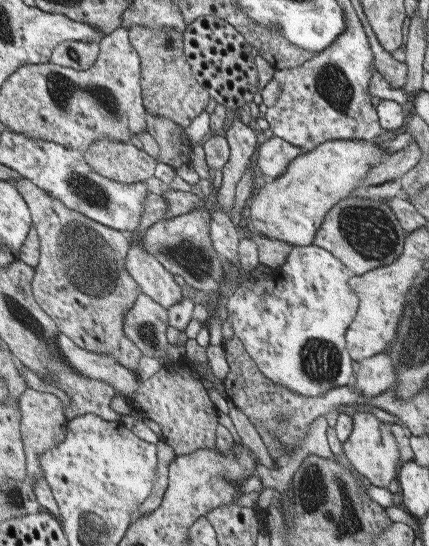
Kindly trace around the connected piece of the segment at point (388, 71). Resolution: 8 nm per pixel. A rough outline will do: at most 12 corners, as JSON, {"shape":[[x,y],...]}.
{"shape":[[363,21],[369,43],[379,55],[379,73],[390,86],[402,88],[408,65],[385,51],[373,33]]}

